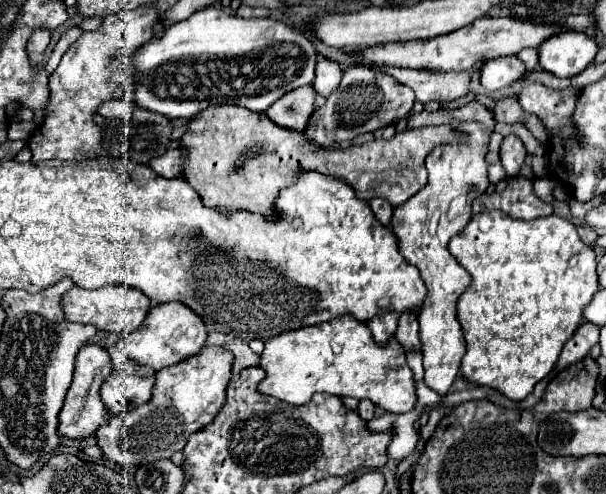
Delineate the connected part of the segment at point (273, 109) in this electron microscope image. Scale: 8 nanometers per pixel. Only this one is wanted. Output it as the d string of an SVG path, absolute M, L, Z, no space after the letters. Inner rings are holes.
M304 85L282 95L274 105L270 105L266 115L276 125L302 131L314 111L314 99L316 99L316 91L310 85Z

